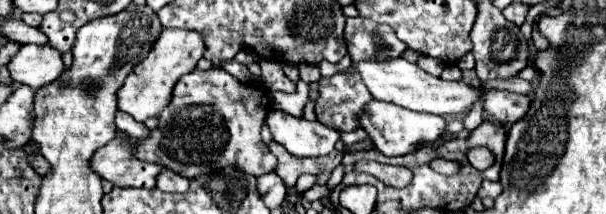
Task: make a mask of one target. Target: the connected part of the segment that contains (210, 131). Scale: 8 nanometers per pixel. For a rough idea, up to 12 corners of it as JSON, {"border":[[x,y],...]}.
{"border":[[222,68],[176,82],[140,160],[188,180],[276,170],[270,94]]}

